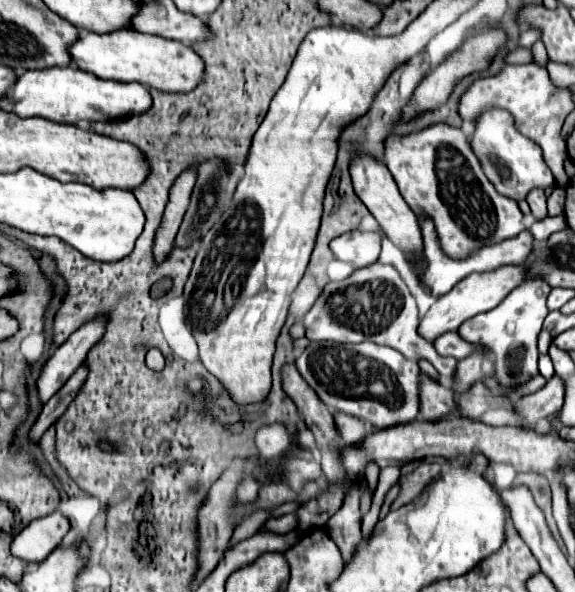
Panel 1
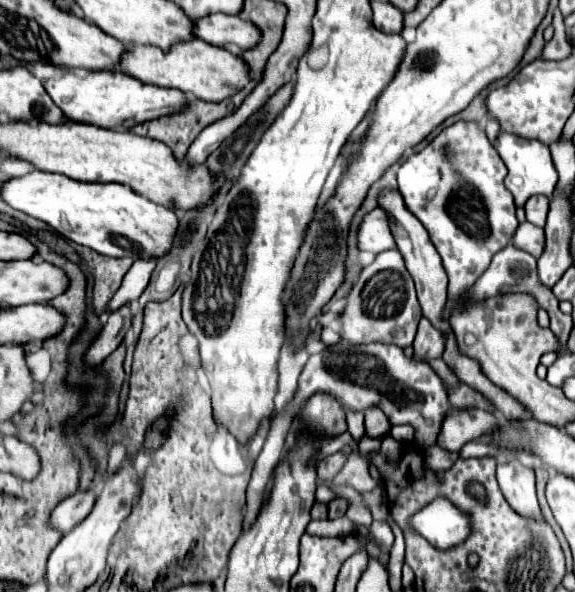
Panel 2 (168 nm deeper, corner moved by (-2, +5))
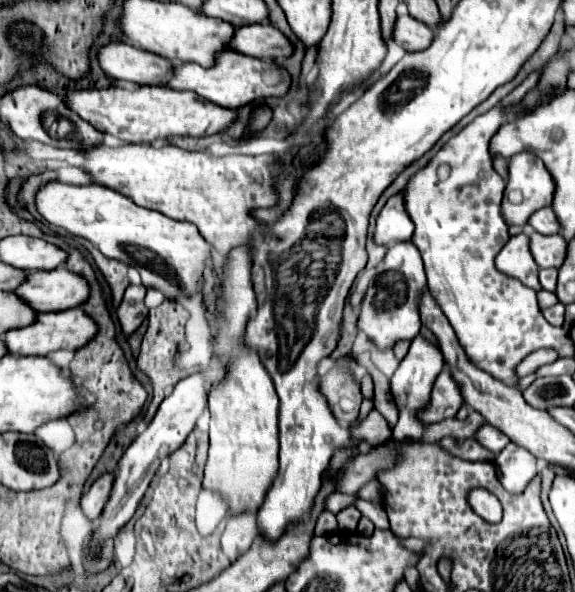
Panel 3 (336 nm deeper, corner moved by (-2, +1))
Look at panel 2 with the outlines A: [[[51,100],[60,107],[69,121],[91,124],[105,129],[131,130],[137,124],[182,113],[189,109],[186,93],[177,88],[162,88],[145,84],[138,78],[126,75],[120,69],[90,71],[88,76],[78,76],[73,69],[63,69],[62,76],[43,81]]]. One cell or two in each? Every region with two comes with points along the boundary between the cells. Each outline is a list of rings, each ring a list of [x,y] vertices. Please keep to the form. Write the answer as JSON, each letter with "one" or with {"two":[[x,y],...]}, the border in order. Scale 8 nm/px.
{"A":"one"}

